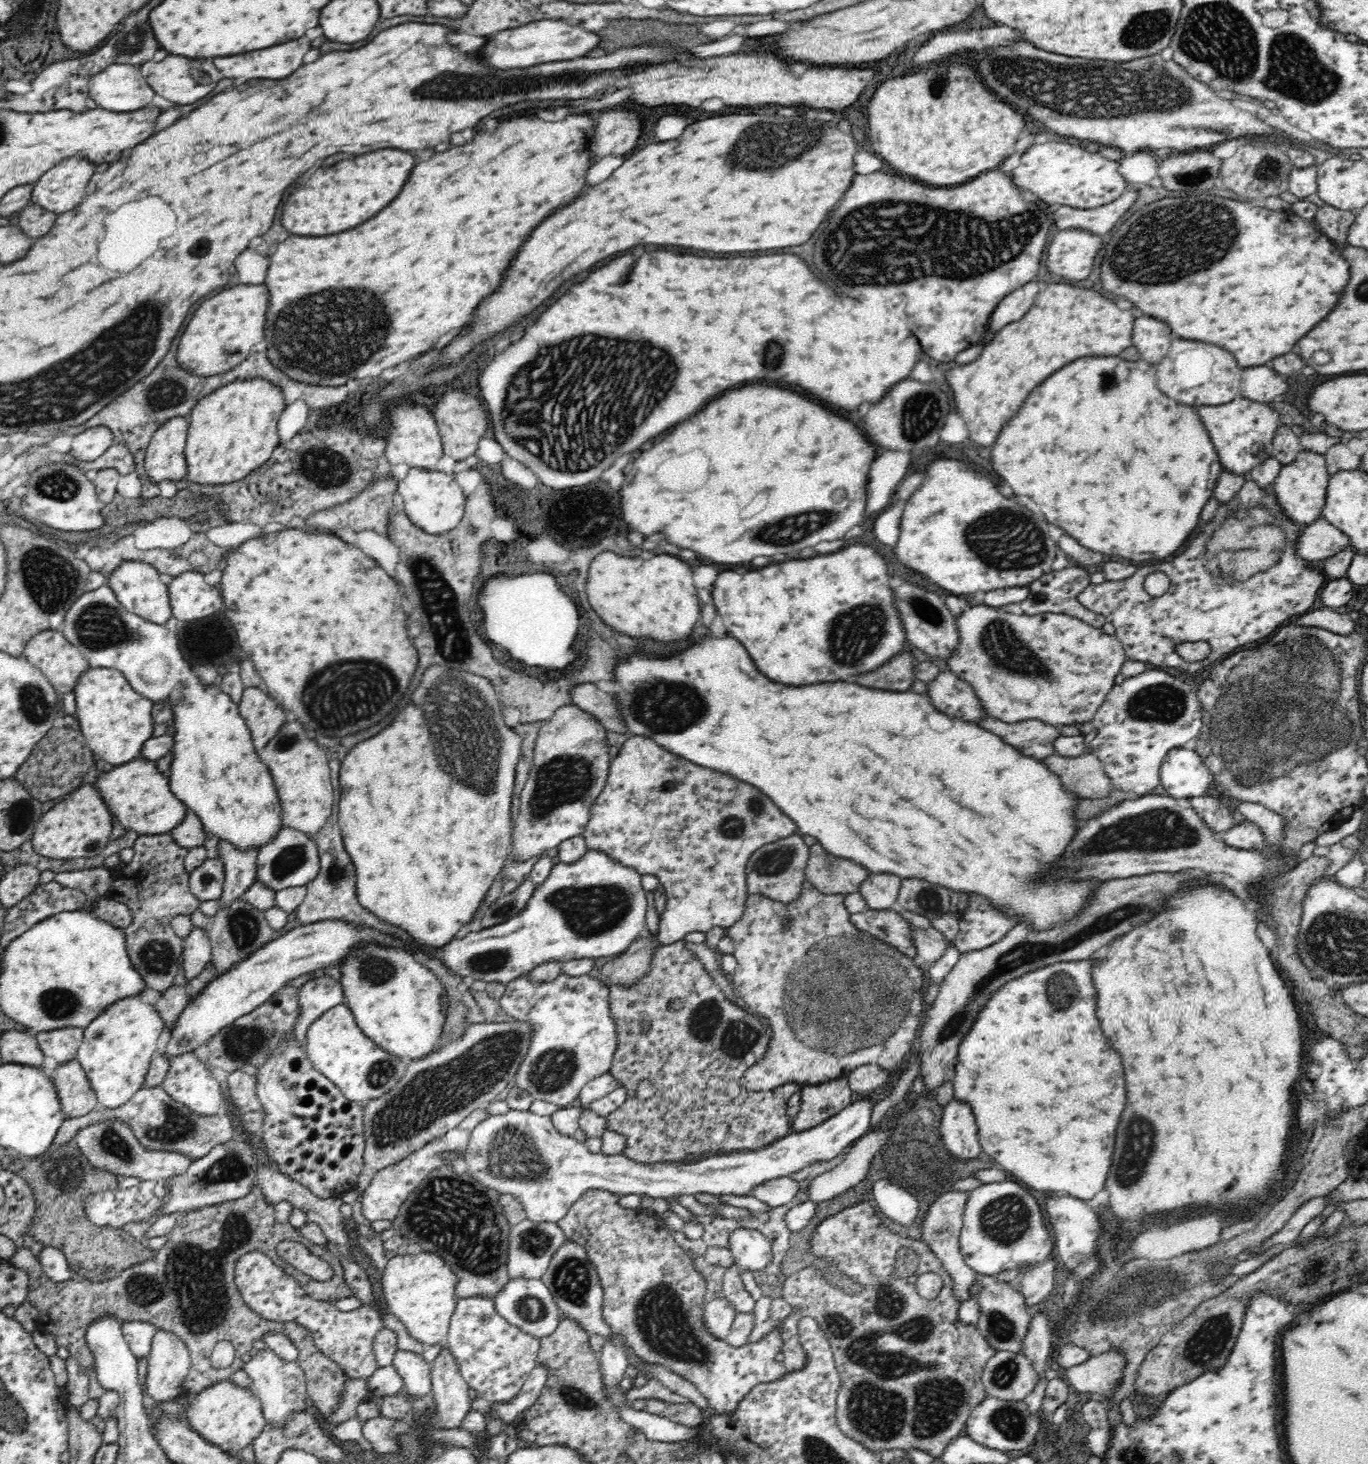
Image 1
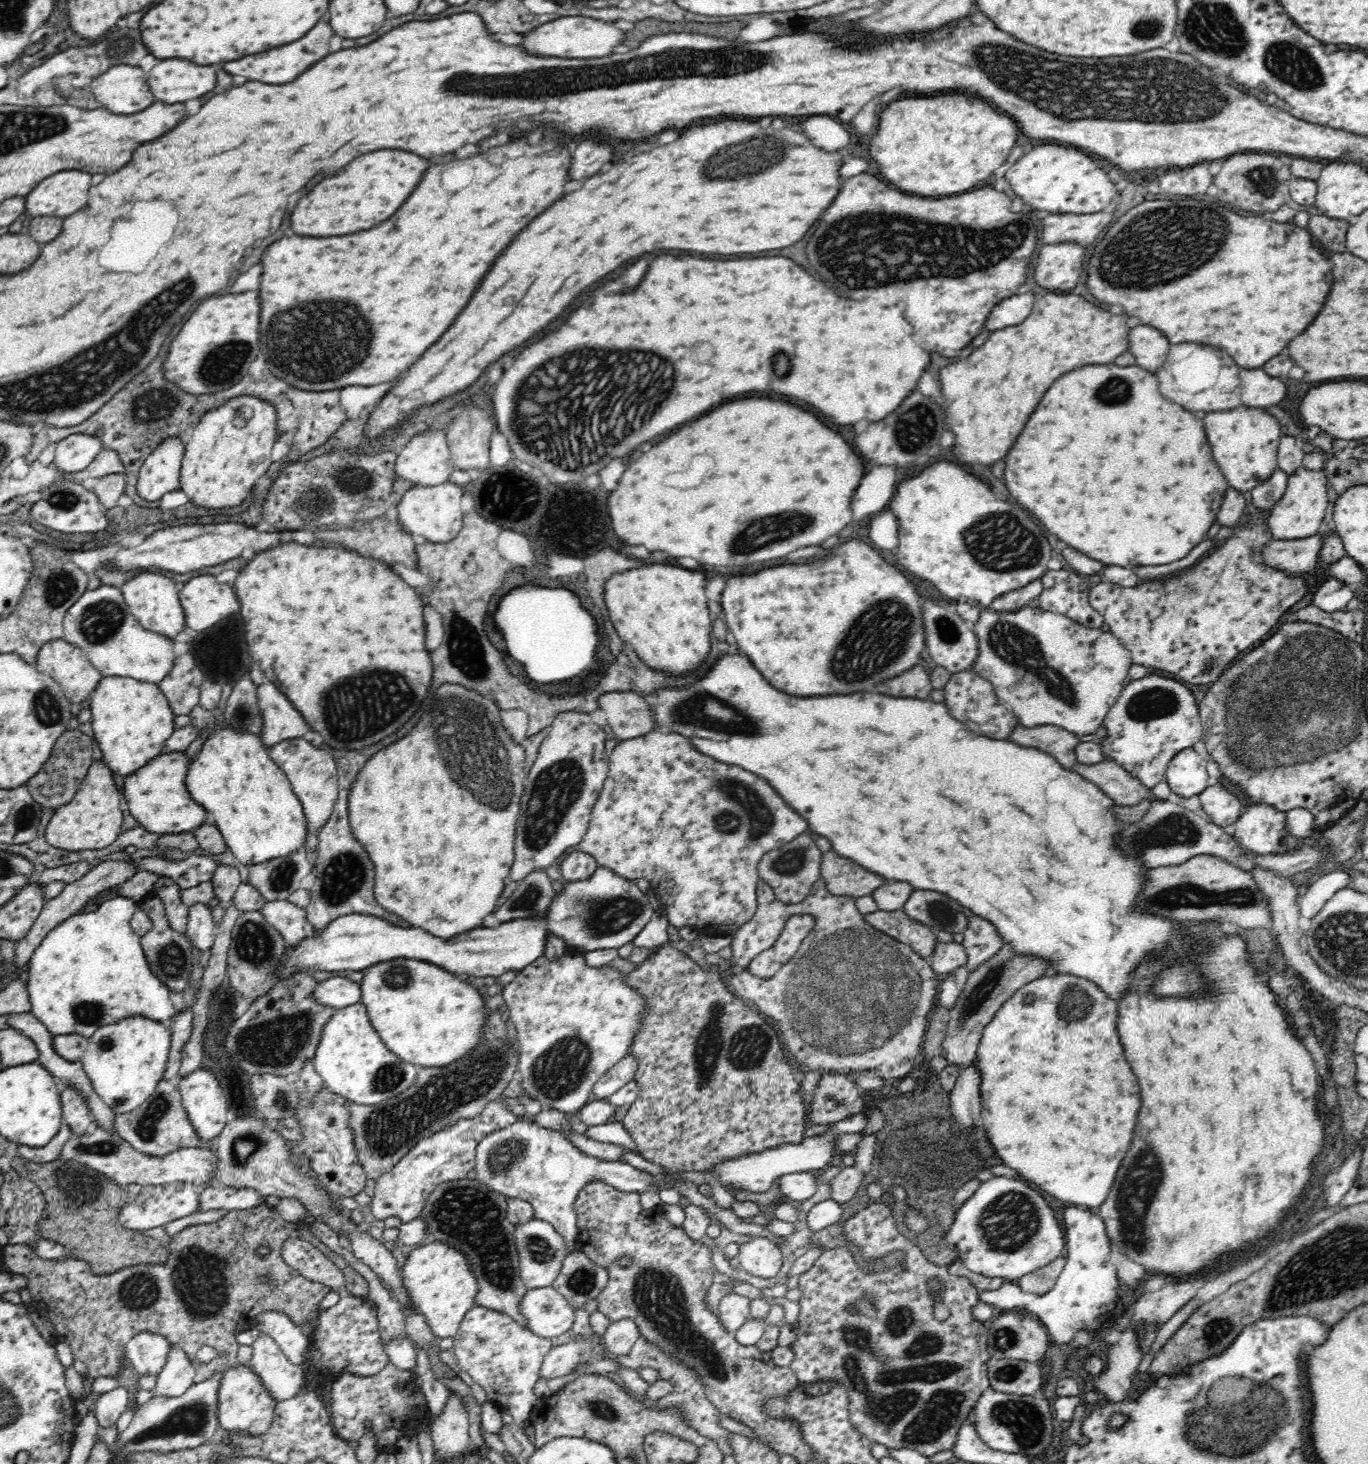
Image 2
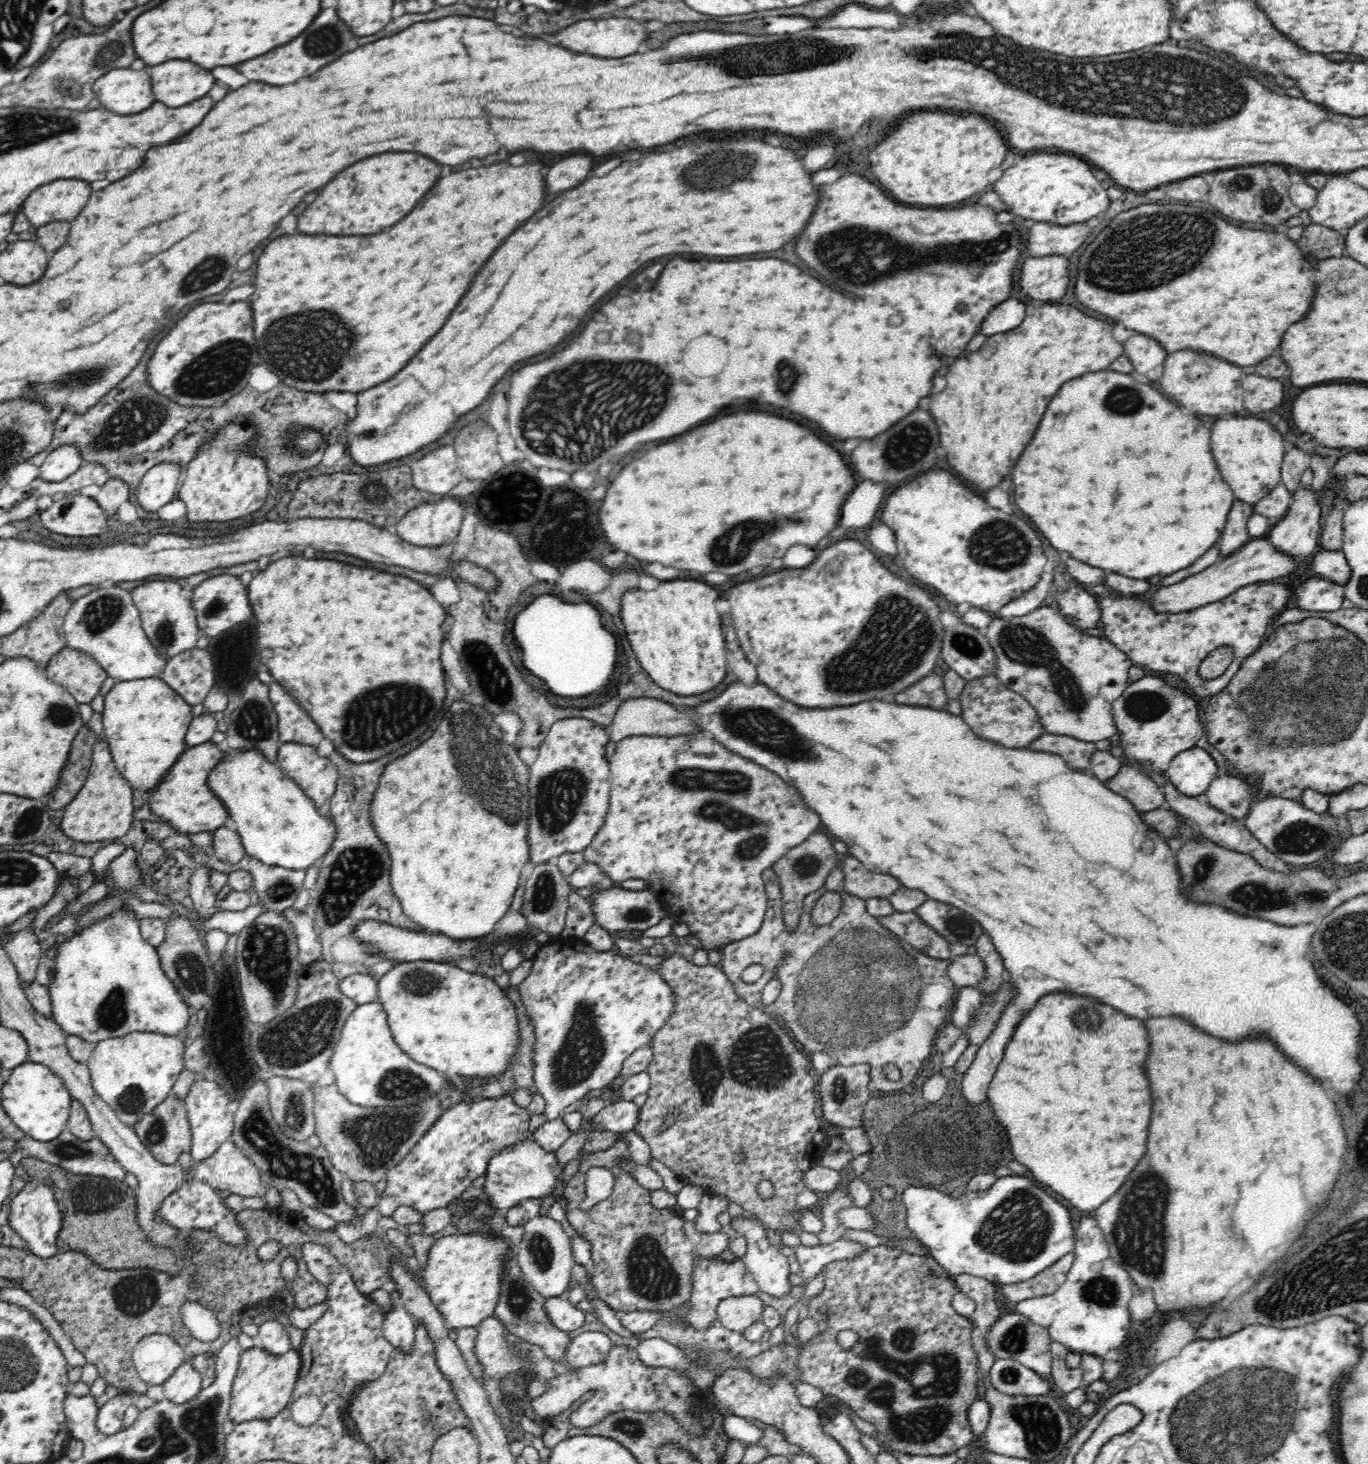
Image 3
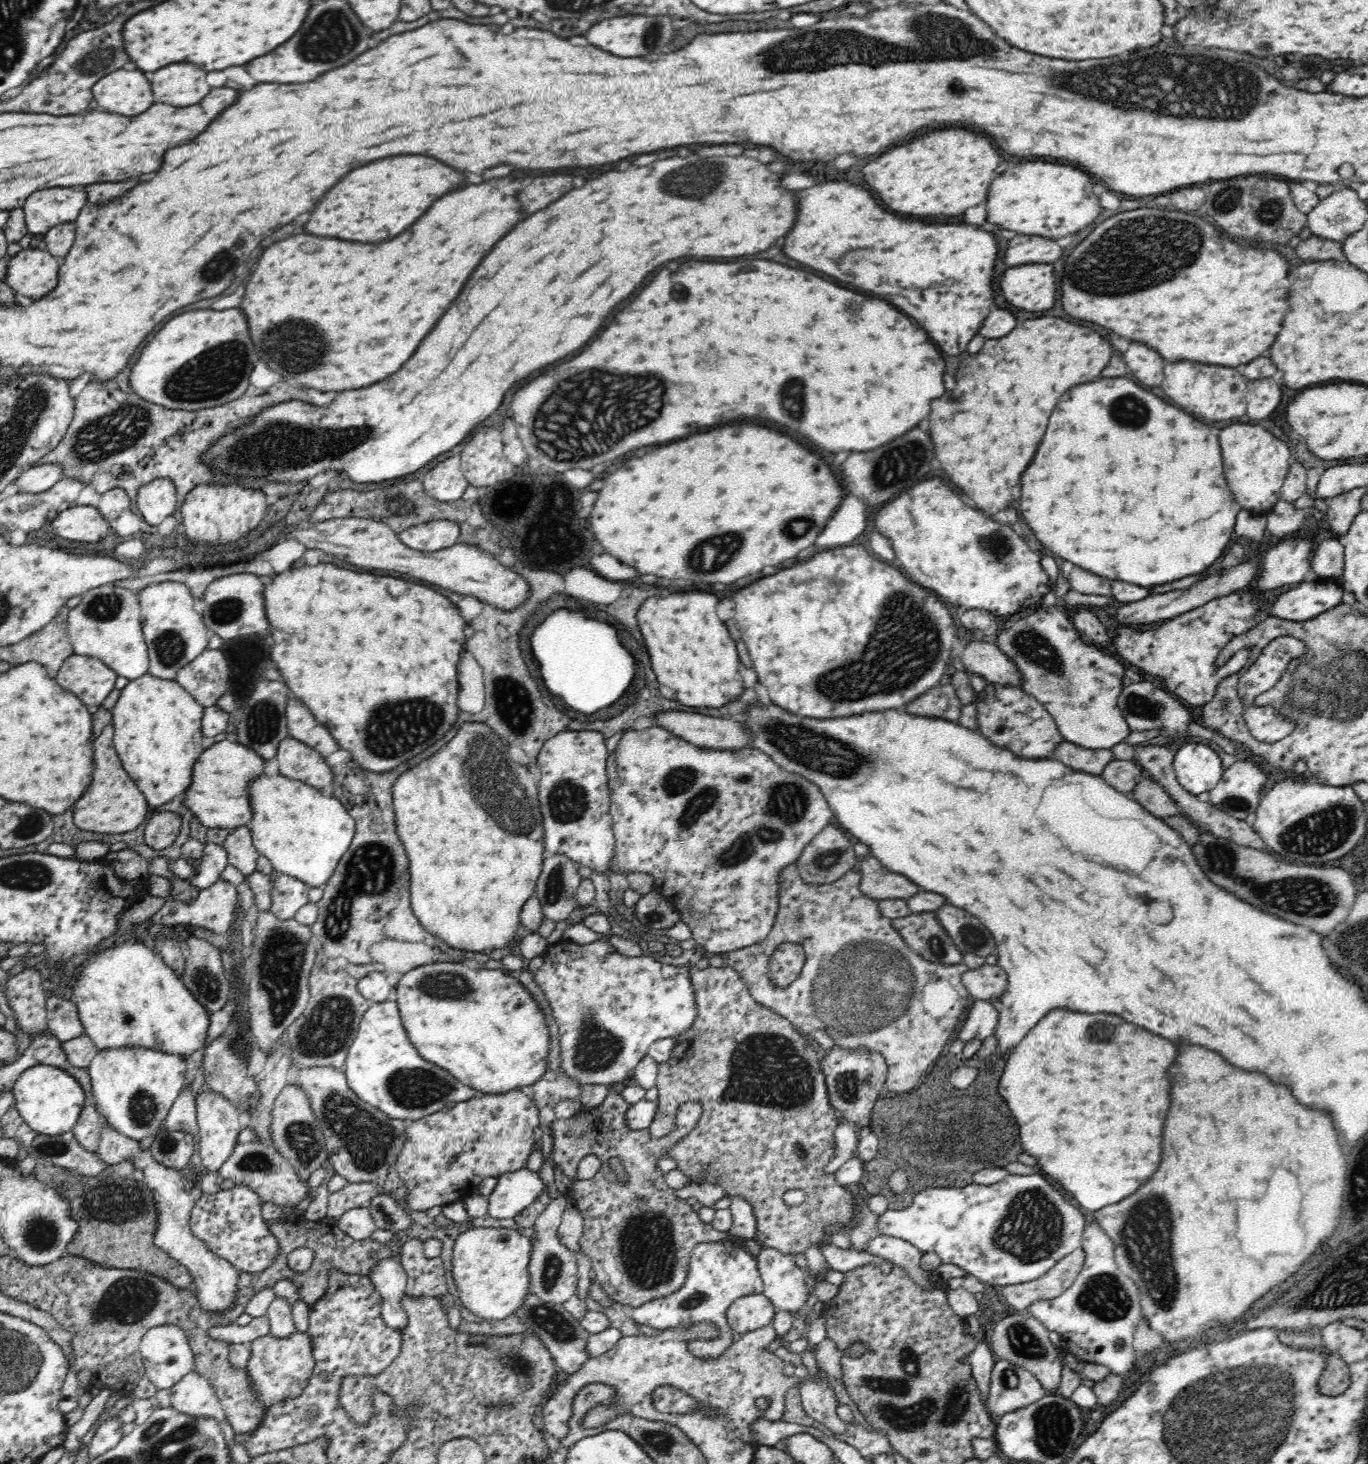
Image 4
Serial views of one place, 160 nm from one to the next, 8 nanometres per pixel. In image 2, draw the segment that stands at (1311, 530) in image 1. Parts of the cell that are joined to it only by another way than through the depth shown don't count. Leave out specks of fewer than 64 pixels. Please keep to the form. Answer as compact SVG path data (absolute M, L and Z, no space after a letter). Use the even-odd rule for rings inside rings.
M1318 532L1296 540L1272 539L1263 549L1263 560L1286 574L1308 572L1320 563L1324 537Z

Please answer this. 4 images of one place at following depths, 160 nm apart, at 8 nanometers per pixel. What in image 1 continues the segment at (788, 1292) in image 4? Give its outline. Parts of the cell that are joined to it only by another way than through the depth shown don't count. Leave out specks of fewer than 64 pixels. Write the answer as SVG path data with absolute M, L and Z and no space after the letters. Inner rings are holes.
M738 1228L728 1237L735 1265L745 1270L762 1270L772 1260L771 1242L757 1229Z

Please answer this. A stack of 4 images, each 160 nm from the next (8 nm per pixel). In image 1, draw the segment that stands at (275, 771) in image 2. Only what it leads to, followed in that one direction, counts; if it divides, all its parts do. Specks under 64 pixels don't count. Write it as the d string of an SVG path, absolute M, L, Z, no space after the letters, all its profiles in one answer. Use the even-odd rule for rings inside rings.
M106 584L100 586L96 590L86 591L82 593L82 596L78 597L78 600L71 604L71 607L66 612L66 616L63 620L63 624L60 627L63 635L66 637L68 642L71 642L75 647L80 649L84 659L88 661L90 667L102 667L102 668L112 668L118 670L127 679L127 682L131 685L131 688L140 696L146 700L150 700L153 705L155 704L169 704L173 708L173 717L170 718L174 722L174 734L172 737L174 740L174 747L172 751L168 752L171 754L170 758L170 774L168 774L168 786L176 798L180 800L190 812L194 812L195 816L198 816L200 821L202 821L202 826L208 832L216 835L219 838L228 840L234 846L238 848L248 848L248 846L264 846L280 828L282 828L282 814L281 805L276 795L276 787L274 787L274 781L272 781L272 775L268 771L268 767L258 759L258 753L254 749L254 744L251 738L251 733L249 732L248 725L246 721L239 714L239 706L225 694L218 685L206 685L200 681L200 677L194 672L192 664L186 659L184 660L184 654L180 652L180 646L178 646L178 640L174 636L174 632L170 632L165 625L154 624L133 612L128 612L121 604L118 602L114 591Z

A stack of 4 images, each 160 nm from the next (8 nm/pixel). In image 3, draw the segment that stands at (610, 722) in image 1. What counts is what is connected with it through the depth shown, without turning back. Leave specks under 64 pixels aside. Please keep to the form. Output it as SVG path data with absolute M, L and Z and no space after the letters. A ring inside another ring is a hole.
M651 697L628 698L621 702L612 722L605 727L609 740L618 743L630 736L666 736L694 735L699 728L694 725L689 712L678 712L675 706Z

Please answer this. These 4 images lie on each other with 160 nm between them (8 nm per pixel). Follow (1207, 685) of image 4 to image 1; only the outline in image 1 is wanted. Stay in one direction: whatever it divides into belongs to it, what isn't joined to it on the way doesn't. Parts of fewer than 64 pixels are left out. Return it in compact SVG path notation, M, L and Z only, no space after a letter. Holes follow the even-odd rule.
M1249 479L1236 490L1236 494L1232 494L1232 498L1228 502L1220 502L1220 508L1216 510L1214 522L1203 524L1203 521L1199 521L1196 524L1196 528L1190 532L1190 534L1194 533L1194 536L1188 536L1186 548L1184 550L1180 548L1174 554L1172 560L1138 567L1138 570L1132 576L1122 578L1122 580L1105 580L1099 584L1090 583L1076 598L1088 610L1105 616L1107 622L1114 626L1115 635L1122 643L1122 647L1124 647L1126 658L1144 663L1150 662L1156 668L1182 668L1182 670L1188 670L1191 673L1197 672L1202 670L1205 664L1218 663L1220 659L1226 659L1228 657L1227 654L1230 654L1236 648L1242 648L1244 644L1250 644L1254 640L1266 639L1266 637L1271 636L1280 627L1284 626L1284 622L1288 618L1298 616L1298 614L1303 615L1312 608L1314 600L1318 598L1318 592L1321 592L1320 588L1323 588L1328 579L1326 575L1309 566L1308 561L1298 556L1296 547L1301 532L1302 526L1300 524L1297 524L1295 521L1286 521L1283 508L1279 506L1275 493L1270 488L1262 488L1257 482ZM1263 507L1266 508L1264 522L1262 524L1255 523L1250 527L1250 524L1253 522L1250 521L1250 516L1254 514L1257 518L1258 515L1263 514L1262 510L1265 510ZM1229 515L1237 517L1237 520L1245 520L1249 524L1249 530L1244 533L1241 541L1238 541L1238 547L1245 549L1235 552L1235 556L1238 559L1234 559L1234 561L1243 561L1250 556L1251 559L1246 560L1247 563L1261 563L1261 550L1263 552L1271 552L1271 550L1273 551L1277 548L1280 549L1281 554L1278 564L1265 572L1256 573L1247 581L1220 578L1208 573L1204 569L1204 562L1206 562L1206 559L1204 559L1204 552L1206 552L1204 542L1210 538L1214 528L1218 524L1222 524L1226 520L1226 516L1228 517ZM1152 572L1163 572L1170 579L1168 592L1158 596L1158 598L1150 596L1144 590L1144 579ZM1200 640L1204 640L1204 642L1208 642L1210 645L1210 653L1204 658L1203 662L1200 660L1186 661L1172 647L1174 644L1178 644L1178 642L1200 642Z

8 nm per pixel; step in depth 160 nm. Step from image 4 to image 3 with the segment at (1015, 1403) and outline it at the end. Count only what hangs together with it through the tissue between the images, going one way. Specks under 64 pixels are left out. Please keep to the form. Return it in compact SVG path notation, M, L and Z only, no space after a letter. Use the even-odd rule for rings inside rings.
M995 1359L990 1376L992 1386L1010 1396L1046 1395L1052 1387L1049 1379L1010 1359Z

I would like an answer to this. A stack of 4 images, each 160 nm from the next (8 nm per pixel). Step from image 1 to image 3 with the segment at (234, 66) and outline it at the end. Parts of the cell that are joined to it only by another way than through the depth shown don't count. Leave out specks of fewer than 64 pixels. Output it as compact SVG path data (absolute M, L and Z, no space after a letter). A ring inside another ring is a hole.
M326 8L316 16L314 24L310 24L310 28L306 28L306 32L302 32L296 40L292 40L292 42L288 42L288 44L284 44L280 48L274 48L272 52L268 52L264 56L258 56L254 60L246 60L242 64L236 64L236 70L242 72L248 80L254 80L254 82L286 86L286 84L292 84L292 82L304 78L304 76L314 74L322 66L326 66L326 64L334 62L336 58L340 58L342 54L346 54L350 50L356 50L358 46L368 44L368 42L374 42L372 36L356 38L346 28L346 24L336 16L336 10L334 8Z

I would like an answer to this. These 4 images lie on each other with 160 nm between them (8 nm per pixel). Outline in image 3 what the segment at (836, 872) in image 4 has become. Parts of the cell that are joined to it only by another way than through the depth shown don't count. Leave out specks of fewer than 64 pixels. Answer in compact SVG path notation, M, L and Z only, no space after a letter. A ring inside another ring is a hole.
M824 830L816 831L798 846L790 848L782 858L770 866L772 873L778 877L780 893L782 893L783 921L789 930L794 930L800 920L805 896L817 891L828 878L830 871L838 865L841 855L832 849L832 841L834 838Z

